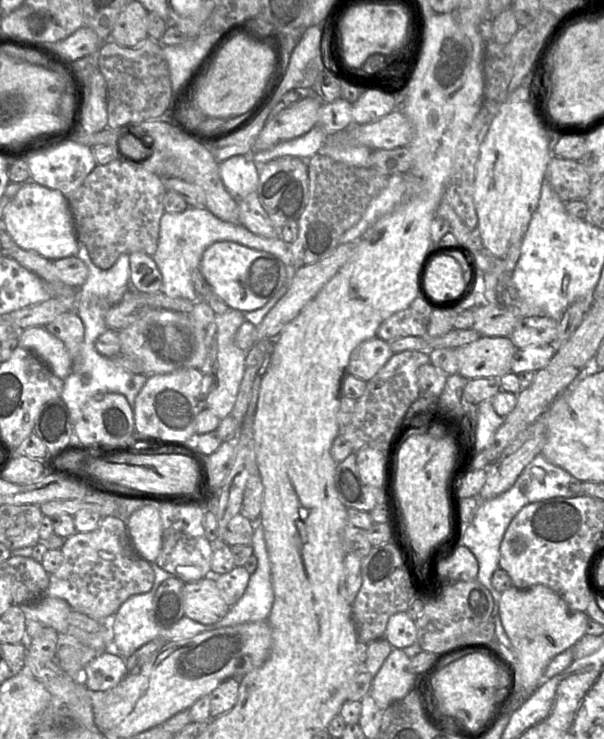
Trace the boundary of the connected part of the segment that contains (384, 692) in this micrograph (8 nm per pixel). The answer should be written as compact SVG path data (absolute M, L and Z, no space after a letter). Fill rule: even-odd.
M393 648L374 676L369 695L382 711L412 690L416 674L410 671L410 660L403 649Z

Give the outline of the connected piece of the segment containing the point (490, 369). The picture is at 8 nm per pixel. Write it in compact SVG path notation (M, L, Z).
M480 337L454 350L458 360L458 374L471 380L500 378L509 373L518 349L509 337Z

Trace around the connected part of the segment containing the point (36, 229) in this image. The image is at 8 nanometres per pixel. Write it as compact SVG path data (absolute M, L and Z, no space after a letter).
M29 180L4 209L3 229L17 246L34 251L41 256L57 260L77 254L79 241L67 197L60 191L50 189Z

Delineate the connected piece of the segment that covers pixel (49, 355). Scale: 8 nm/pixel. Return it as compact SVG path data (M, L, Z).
M35 326L20 331L18 346L33 352L62 380L72 371L73 361L64 343L45 327Z

